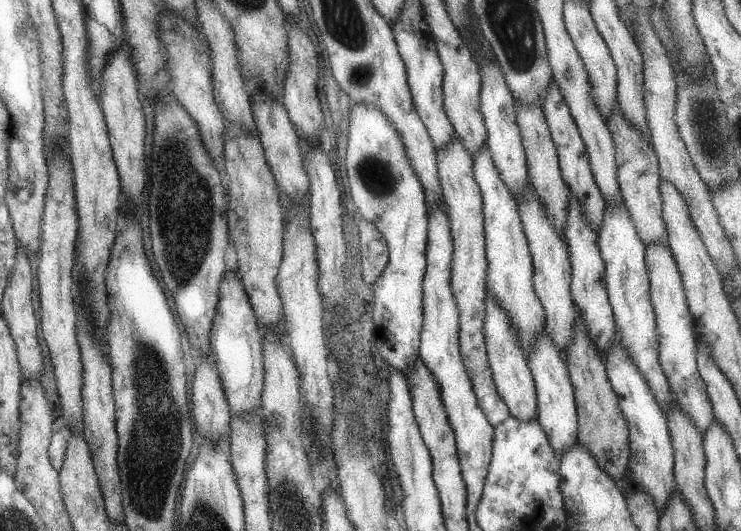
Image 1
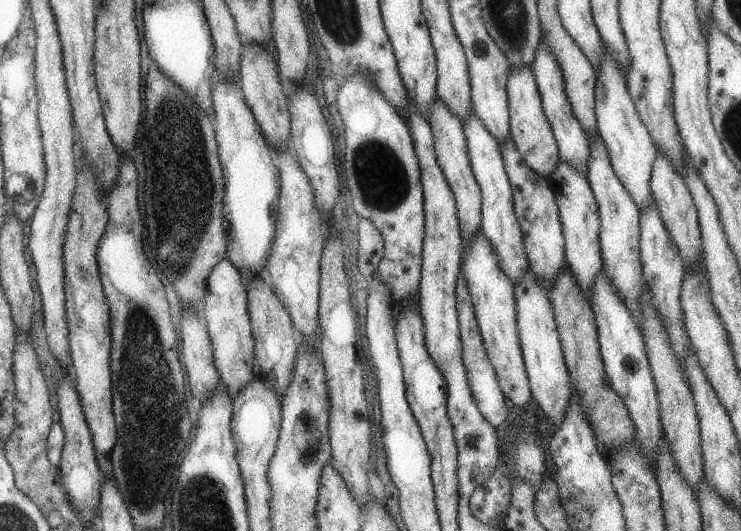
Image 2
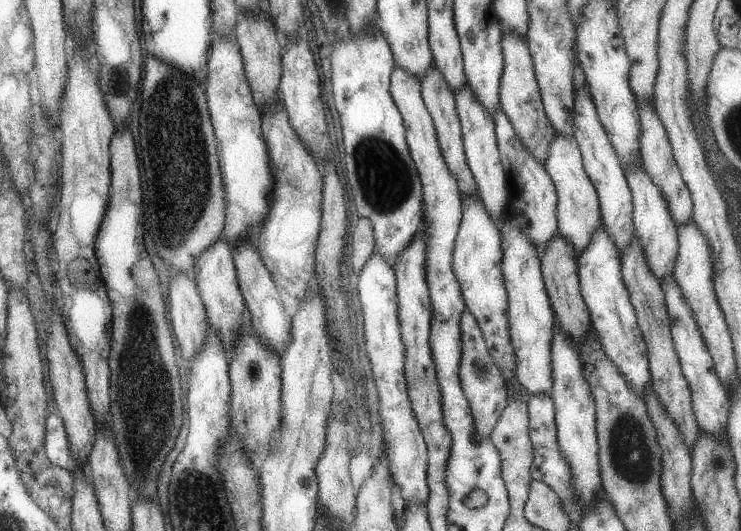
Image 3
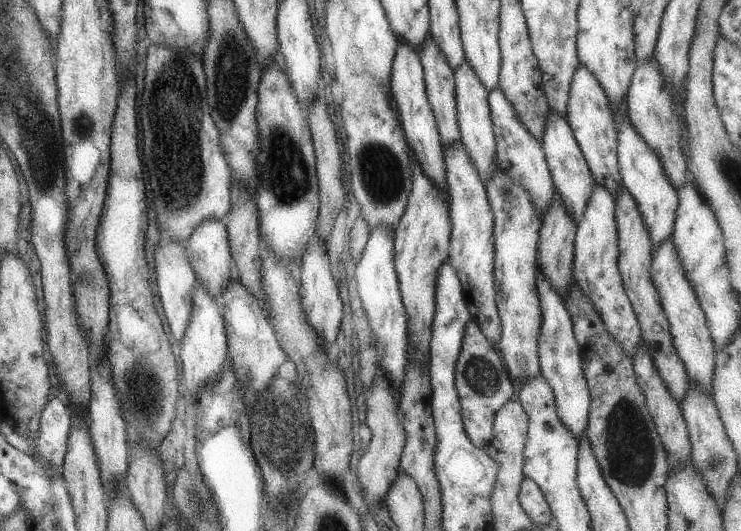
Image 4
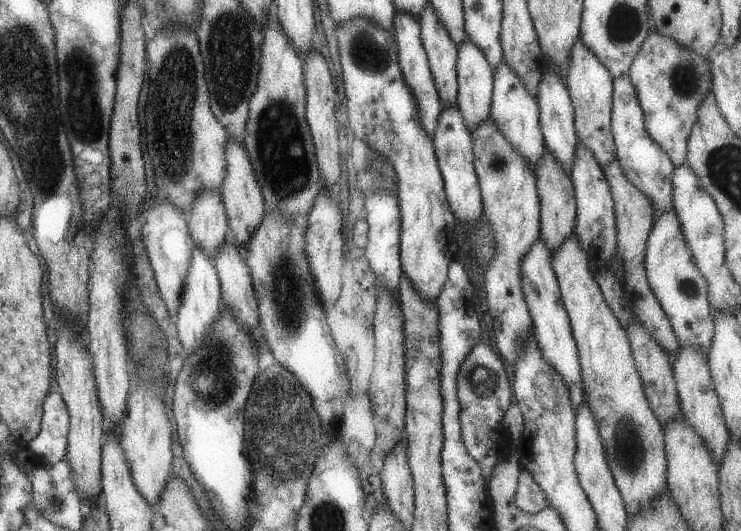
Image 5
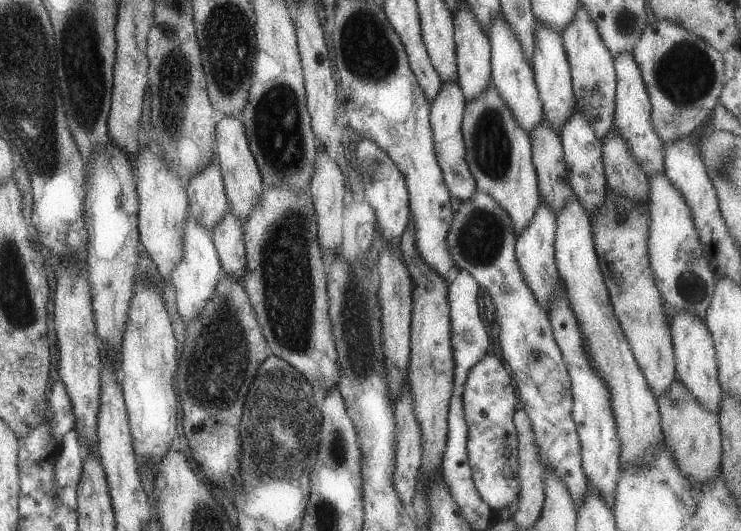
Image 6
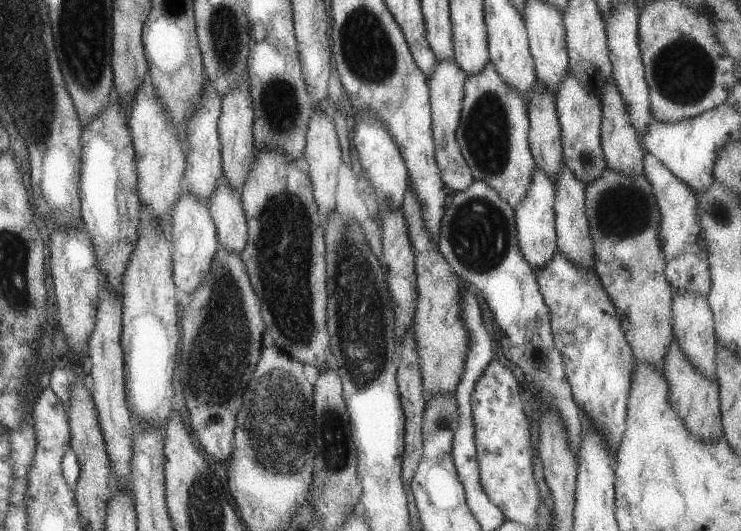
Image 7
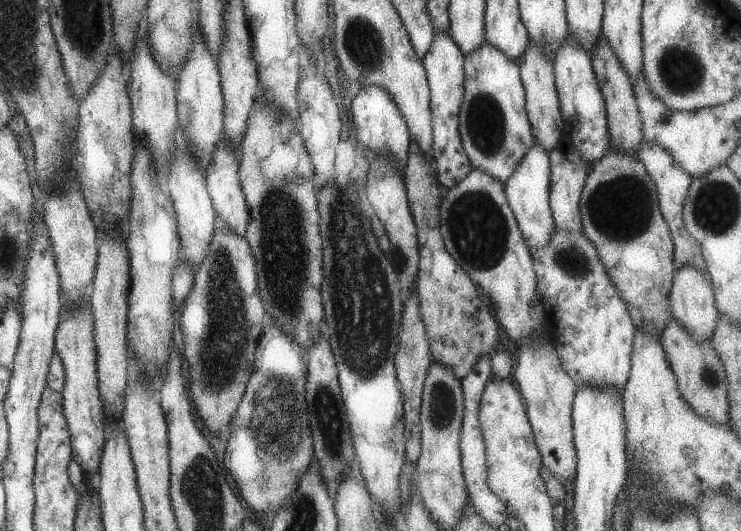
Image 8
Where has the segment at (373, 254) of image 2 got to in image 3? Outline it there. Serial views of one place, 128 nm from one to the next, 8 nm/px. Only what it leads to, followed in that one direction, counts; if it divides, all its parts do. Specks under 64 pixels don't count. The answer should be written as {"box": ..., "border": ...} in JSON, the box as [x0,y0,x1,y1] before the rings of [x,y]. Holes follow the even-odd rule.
{"box":[347,217,374,274],"border":[[[359,217],[351,234],[351,252],[349,252],[349,264],[347,265],[355,274],[359,274],[361,266],[367,262],[367,258],[374,251],[374,246],[371,222],[366,218]]]}

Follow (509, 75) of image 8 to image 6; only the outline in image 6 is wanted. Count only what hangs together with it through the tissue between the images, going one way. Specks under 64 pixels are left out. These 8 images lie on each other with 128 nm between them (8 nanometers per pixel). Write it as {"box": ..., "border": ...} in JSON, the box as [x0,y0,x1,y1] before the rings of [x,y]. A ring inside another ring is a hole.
{"box":[461,83,540,236],"border":[[[491,83],[487,84],[481,96],[464,104],[461,126],[465,162],[474,178],[475,188],[485,192],[505,210],[511,220],[513,234],[519,236],[540,203],[527,132],[513,120],[513,114]]]}

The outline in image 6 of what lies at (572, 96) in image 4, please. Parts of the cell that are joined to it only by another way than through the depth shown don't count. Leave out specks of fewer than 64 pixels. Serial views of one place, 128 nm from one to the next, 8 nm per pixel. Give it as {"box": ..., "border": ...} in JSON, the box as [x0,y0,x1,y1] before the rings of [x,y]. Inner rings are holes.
{"box":[560,5,616,142],"border":[[[581,5],[577,6],[573,20],[560,35],[569,65],[570,83],[577,110],[581,110],[589,118],[593,134],[603,142],[613,128],[616,76],[611,54],[605,50],[595,24],[589,20],[589,14]]]}

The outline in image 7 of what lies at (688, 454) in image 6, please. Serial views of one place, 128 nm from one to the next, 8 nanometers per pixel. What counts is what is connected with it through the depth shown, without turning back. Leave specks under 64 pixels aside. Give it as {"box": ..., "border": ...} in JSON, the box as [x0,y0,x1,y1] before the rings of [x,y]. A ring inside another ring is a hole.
{"box":[662,340,722,440],"border":[[[671,340],[669,348],[667,348],[662,373],[667,380],[669,406],[683,420],[685,428],[688,428],[693,436],[697,436],[697,440],[719,440],[722,437],[722,424],[717,379],[709,380],[709,378],[701,376],[701,372],[697,372],[697,368],[693,368],[693,364],[689,364],[689,360],[685,360],[681,348],[674,340]]]}

